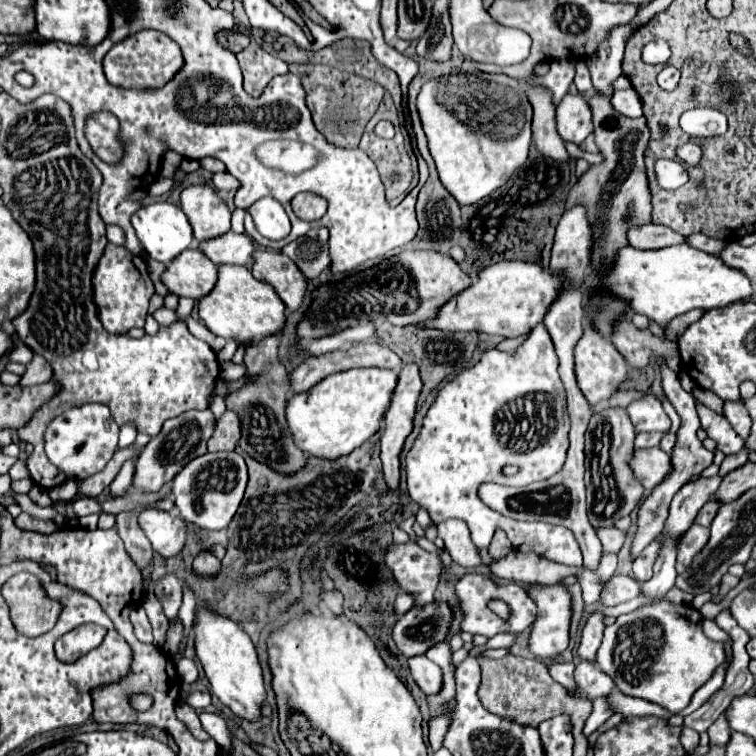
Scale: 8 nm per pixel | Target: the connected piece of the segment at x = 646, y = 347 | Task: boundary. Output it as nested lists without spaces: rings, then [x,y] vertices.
[[[621,319],[615,325],[611,341],[633,369],[645,369],[651,357],[669,355],[671,351],[671,341],[657,339],[649,329],[639,331],[631,319]]]

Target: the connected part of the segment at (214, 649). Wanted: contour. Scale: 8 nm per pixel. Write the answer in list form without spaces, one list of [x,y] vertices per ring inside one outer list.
[[[199,609],[195,617],[195,651],[211,683],[211,693],[217,695],[219,701],[227,705],[235,717],[247,719],[251,723],[259,721],[263,717],[261,707],[267,701],[267,693],[257,651],[243,627],[231,619],[213,615],[207,609]]]

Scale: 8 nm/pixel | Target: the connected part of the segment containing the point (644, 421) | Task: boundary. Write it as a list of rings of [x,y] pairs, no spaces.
[[[645,395],[629,405],[629,419],[637,433],[641,431],[669,431],[671,421],[655,395]]]

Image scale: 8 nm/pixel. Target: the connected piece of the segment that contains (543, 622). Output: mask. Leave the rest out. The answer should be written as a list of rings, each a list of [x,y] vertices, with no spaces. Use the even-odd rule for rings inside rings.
[[[529,583],[527,585],[527,593],[529,593],[529,597],[535,601],[535,605],[539,609],[537,621],[533,623],[533,629],[531,629],[529,639],[527,639],[527,647],[537,659],[541,659],[545,663],[555,663],[561,657],[561,653],[569,647],[573,595],[567,591],[567,587],[563,583],[555,583],[555,585]]]

